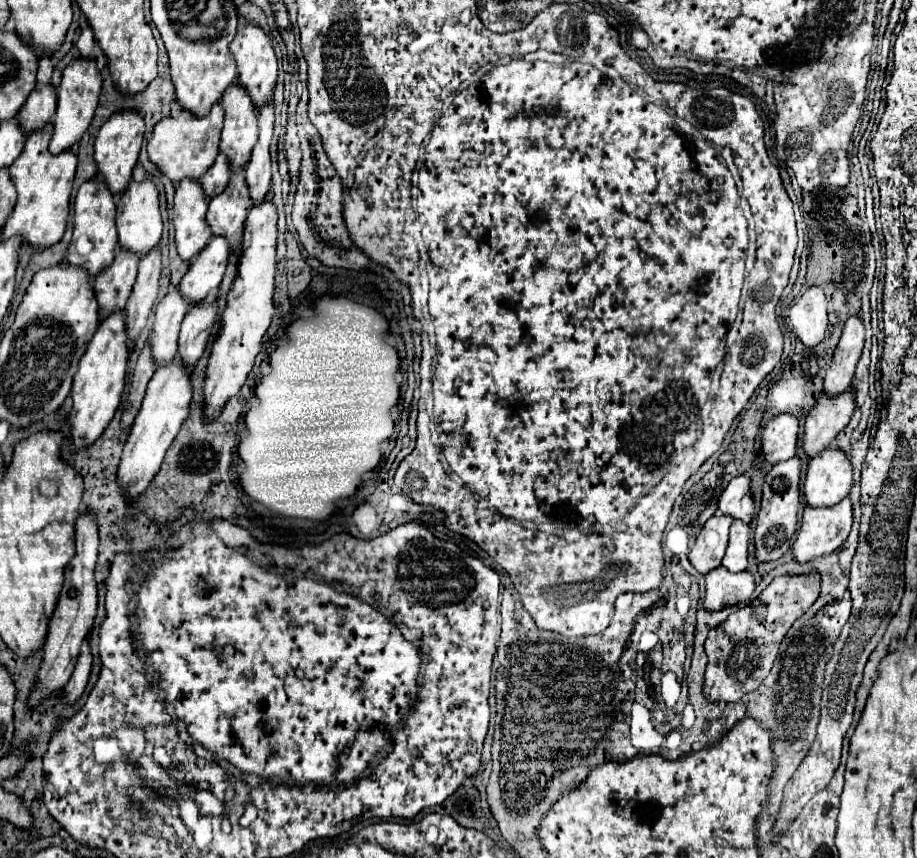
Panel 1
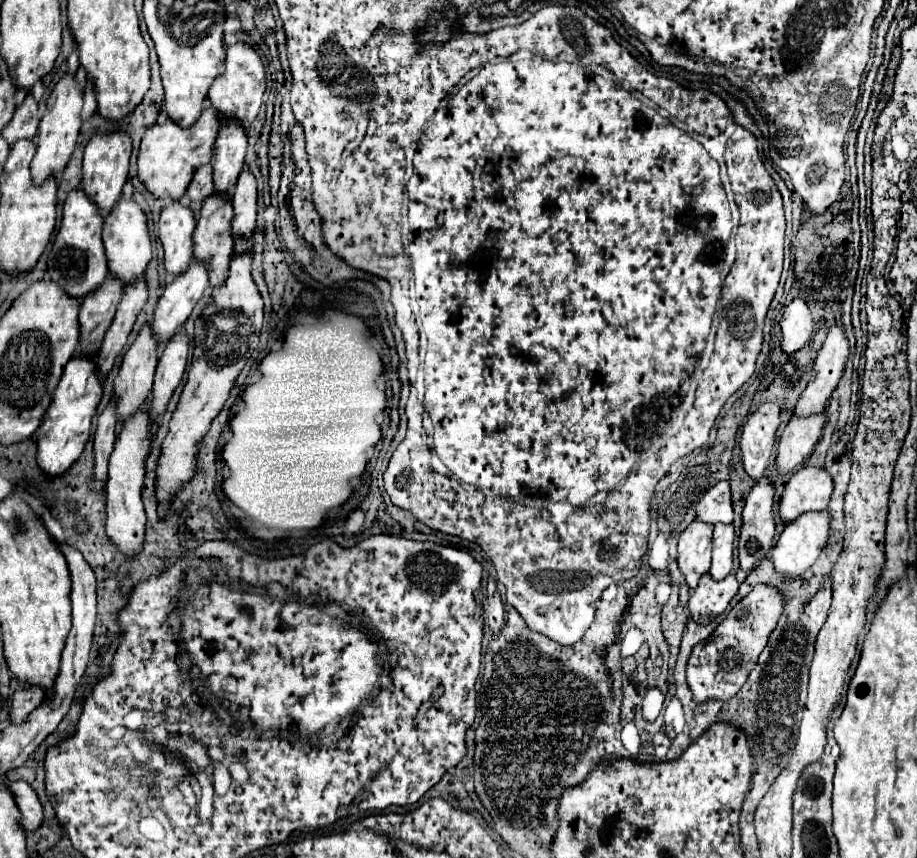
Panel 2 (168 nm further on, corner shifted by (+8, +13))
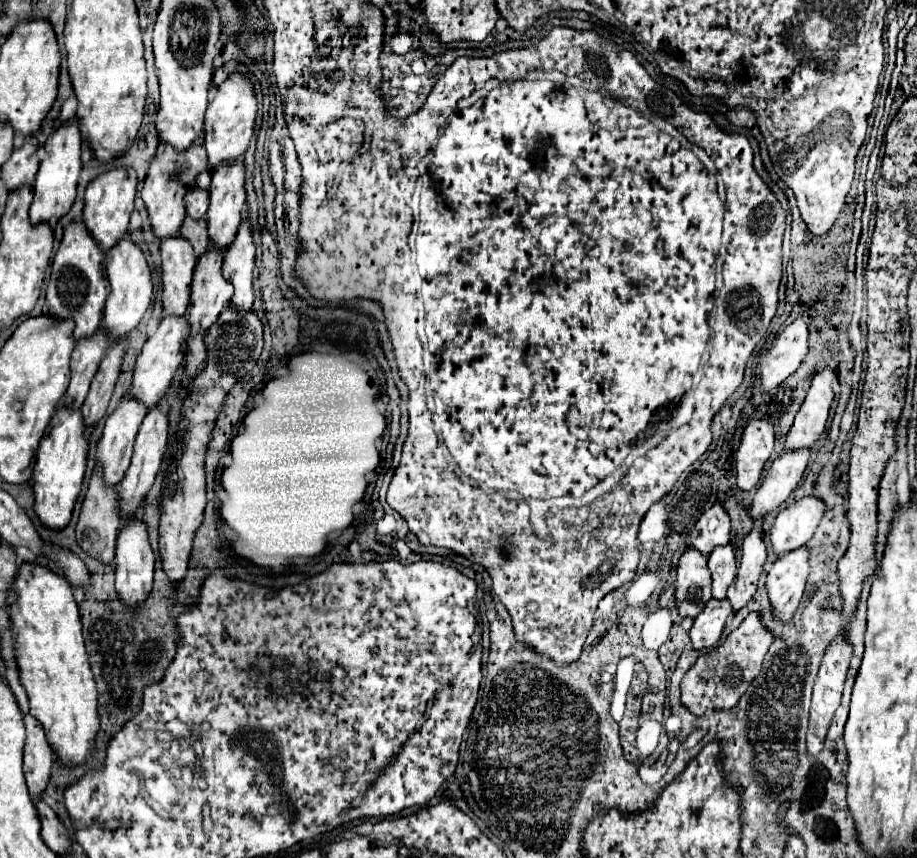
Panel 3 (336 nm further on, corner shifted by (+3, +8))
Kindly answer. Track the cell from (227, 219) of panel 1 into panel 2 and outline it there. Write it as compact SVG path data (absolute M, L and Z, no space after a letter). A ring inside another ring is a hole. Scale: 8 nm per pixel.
M212 195L204 201L202 213L198 217L198 223L196 223L196 229L192 235L192 241L194 241L194 257L198 261L204 261L204 265L208 269L210 287L220 287L228 277L228 267L230 267L232 253L234 253L230 221L232 221L232 205L230 205L228 197Z

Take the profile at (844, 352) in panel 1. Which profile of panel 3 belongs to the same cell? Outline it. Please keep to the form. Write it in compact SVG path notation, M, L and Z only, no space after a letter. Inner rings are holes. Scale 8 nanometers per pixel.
M823 368L821 372L815 374L811 388L807 392L805 402L801 404L801 410L795 416L795 422L787 434L785 440L785 448L805 448L805 446L813 446L825 426L827 426L827 418L829 418L829 408L833 404L833 380L837 378L837 368Z

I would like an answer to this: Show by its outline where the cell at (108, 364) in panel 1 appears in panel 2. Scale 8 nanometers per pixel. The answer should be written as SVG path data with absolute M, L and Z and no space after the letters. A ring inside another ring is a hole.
M88 357L72 359L64 369L60 385L56 387L52 403L46 409L42 425L36 433L36 445L38 445L36 461L38 467L44 471L44 475L58 477L60 473L66 473L76 459L80 459L80 453L84 451L90 437L90 423L92 417L96 415L100 395L102 395L102 381L98 377L96 363Z

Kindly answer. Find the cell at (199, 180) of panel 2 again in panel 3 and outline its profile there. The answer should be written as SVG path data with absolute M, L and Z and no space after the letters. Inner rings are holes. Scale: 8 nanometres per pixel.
M191 188L187 194L185 194L185 206L187 206L187 214L195 220L203 218L209 210L209 190L203 190L203 188Z

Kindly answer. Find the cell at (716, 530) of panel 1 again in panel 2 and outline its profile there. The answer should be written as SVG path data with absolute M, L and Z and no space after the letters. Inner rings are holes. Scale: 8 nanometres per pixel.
M694 519L678 537L678 567L690 591L696 589L700 577L708 573L712 551L712 525Z

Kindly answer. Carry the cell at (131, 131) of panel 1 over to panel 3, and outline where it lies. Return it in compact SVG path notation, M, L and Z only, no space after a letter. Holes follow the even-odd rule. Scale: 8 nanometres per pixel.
M115 168L107 174L99 174L95 180L87 184L85 190L85 208L83 208L83 222L91 236L97 240L97 244L107 252L115 242L119 242L127 234L129 218L133 212L133 200L135 200L135 188L137 188L137 174L129 168Z

